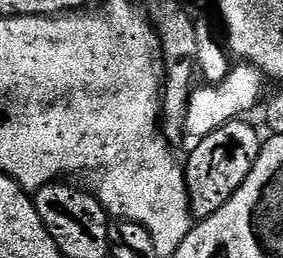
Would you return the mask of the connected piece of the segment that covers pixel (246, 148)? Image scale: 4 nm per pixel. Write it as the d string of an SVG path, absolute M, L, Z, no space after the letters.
M243 118L225 123L194 143L196 146L183 167L189 208L196 221L203 221L217 213L234 196L235 190L246 181L247 175L254 168L262 143L262 136Z

